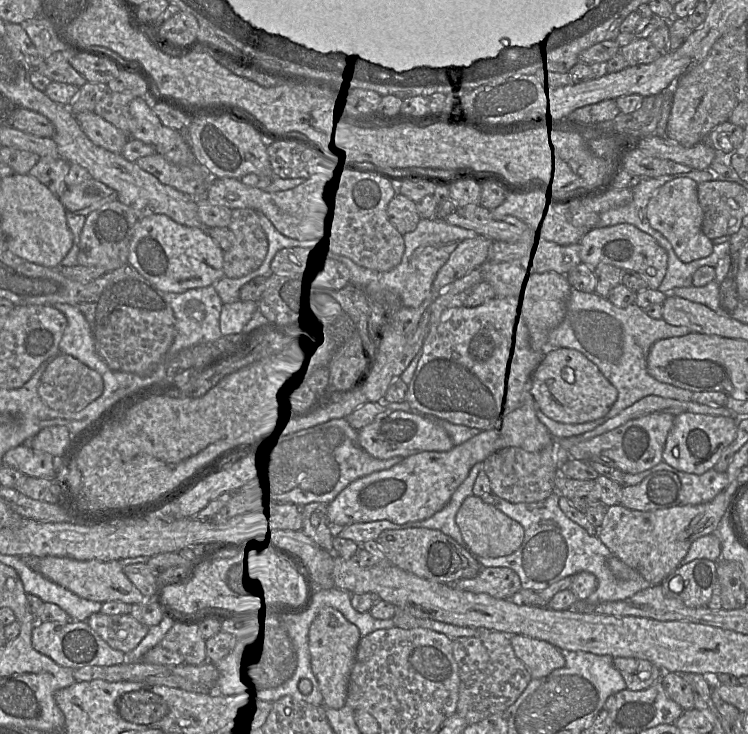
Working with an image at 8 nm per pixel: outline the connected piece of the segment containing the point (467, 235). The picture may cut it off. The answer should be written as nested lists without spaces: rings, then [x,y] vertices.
[[[421,219],[416,229],[404,237],[404,255],[400,263],[389,271],[375,271],[361,267],[350,260],[343,260],[347,268],[350,284],[363,289],[368,294],[379,297],[386,313],[401,306],[419,306],[430,295],[433,280],[449,256],[463,241],[475,237],[472,231],[448,224],[444,219]]]

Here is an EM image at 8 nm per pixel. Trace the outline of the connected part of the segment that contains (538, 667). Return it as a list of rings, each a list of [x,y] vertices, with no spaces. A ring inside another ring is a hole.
[[[512,635],[515,656],[525,665],[532,679],[548,676],[565,665],[562,652],[550,643],[522,635]]]

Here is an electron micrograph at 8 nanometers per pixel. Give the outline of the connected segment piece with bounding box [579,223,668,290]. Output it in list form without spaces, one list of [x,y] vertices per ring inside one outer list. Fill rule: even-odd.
[[[631,224],[591,229],[579,244],[581,262],[594,270],[600,264],[610,264],[622,270],[638,272],[647,281],[648,288],[653,290],[658,290],[667,272],[667,252],[652,236]]]

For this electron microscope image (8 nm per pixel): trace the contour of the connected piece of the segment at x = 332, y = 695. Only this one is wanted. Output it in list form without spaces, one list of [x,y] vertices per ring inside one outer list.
[[[330,606],[322,607],[310,626],[308,645],[311,666],[318,681],[325,708],[341,709],[346,705],[349,677],[361,638],[359,629],[341,612]]]

